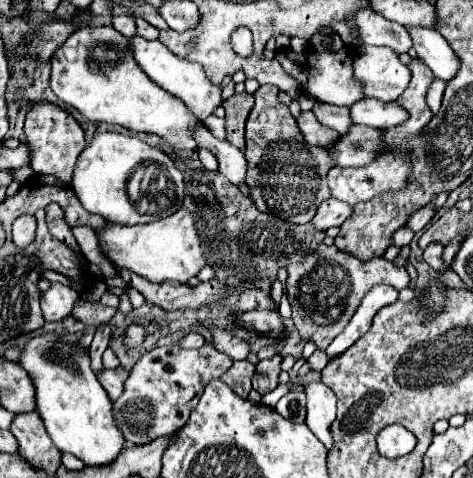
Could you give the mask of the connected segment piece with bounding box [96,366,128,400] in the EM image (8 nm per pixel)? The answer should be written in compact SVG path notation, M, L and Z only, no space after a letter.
M118 366L114 370L104 368L96 376L98 376L98 382L102 384L102 388L108 392L108 396L112 400L116 400L122 394L122 386L124 386L124 380L128 378L128 372L122 366Z

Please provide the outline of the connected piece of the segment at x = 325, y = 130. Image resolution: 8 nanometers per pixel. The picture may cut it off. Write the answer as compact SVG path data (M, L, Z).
M300 112L296 122L298 122L298 128L304 134L306 142L310 142L314 146L324 148L324 146L330 146L330 142L336 142L340 138L340 134L336 130L320 124L312 112Z

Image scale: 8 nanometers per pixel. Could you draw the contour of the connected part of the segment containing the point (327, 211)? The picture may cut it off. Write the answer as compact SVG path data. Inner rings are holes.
M328 198L318 206L318 210L312 218L312 224L318 230L328 230L330 226L340 226L350 214L352 214L350 206L346 206L344 202L336 200L336 198Z

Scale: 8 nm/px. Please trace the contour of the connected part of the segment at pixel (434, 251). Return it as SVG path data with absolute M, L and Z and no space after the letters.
M430 244L424 250L424 260L436 270L436 272L448 272L450 266L442 260L442 244Z

